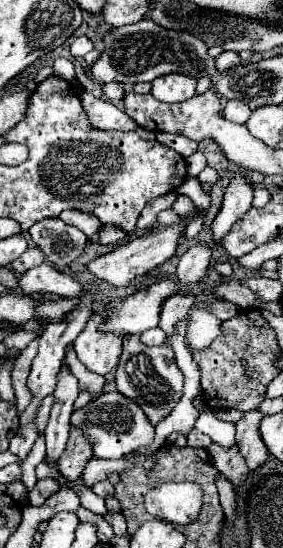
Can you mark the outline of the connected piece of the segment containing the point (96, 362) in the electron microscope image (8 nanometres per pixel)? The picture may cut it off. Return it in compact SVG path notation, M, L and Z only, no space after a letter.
M98 313L92 315L88 327L76 337L74 351L88 371L94 371L98 375L108 375L118 363L122 337L100 335L98 331L100 323L104 323L104 319L100 319Z

